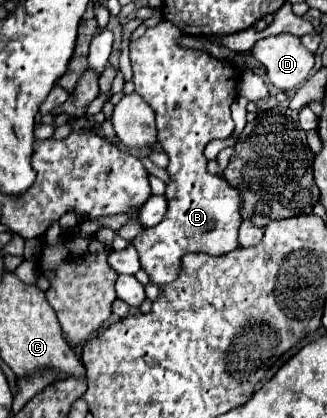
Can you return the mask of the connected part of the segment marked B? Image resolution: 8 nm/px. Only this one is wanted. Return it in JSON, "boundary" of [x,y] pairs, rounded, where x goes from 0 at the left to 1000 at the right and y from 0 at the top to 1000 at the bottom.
{"boundary":[[[492,50],[474,65],[456,65],[443,84],[413,93],[394,112],[413,222],[425,222],[480,275],[480,309],[486,309],[480,333],[498,347],[505,366],[517,371],[511,414],[529,428],[529,438],[505,457],[517,500],[498,529],[474,543],[443,548],[431,562],[407,572],[407,586],[437,624],[431,639],[456,653],[462,677],[486,677],[486,682],[529,677],[547,663],[554,620],[572,605],[645,605],[657,615],[706,605],[719,591],[731,591],[725,553],[737,538],[731,462],[706,443],[694,443],[688,428],[633,414],[633,380],[621,376],[621,356],[645,333],[694,333],[713,313],[713,285],[700,256],[725,237],[725,203],[737,175],[706,146],[664,141],[633,122],[560,112],[554,93],[560,79],[547,79],[541,60],[529,60],[523,50]]]}

